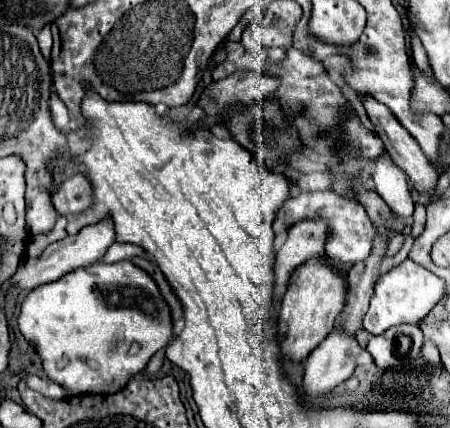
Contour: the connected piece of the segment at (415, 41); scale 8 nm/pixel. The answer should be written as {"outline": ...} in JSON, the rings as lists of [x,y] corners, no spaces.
{"outline":[[[408,19],[408,25],[410,28],[410,38],[413,50],[413,58],[416,66],[422,70],[422,73],[428,78],[433,78],[433,72],[429,66],[427,54],[422,46],[420,39],[413,32],[413,25]]]}

